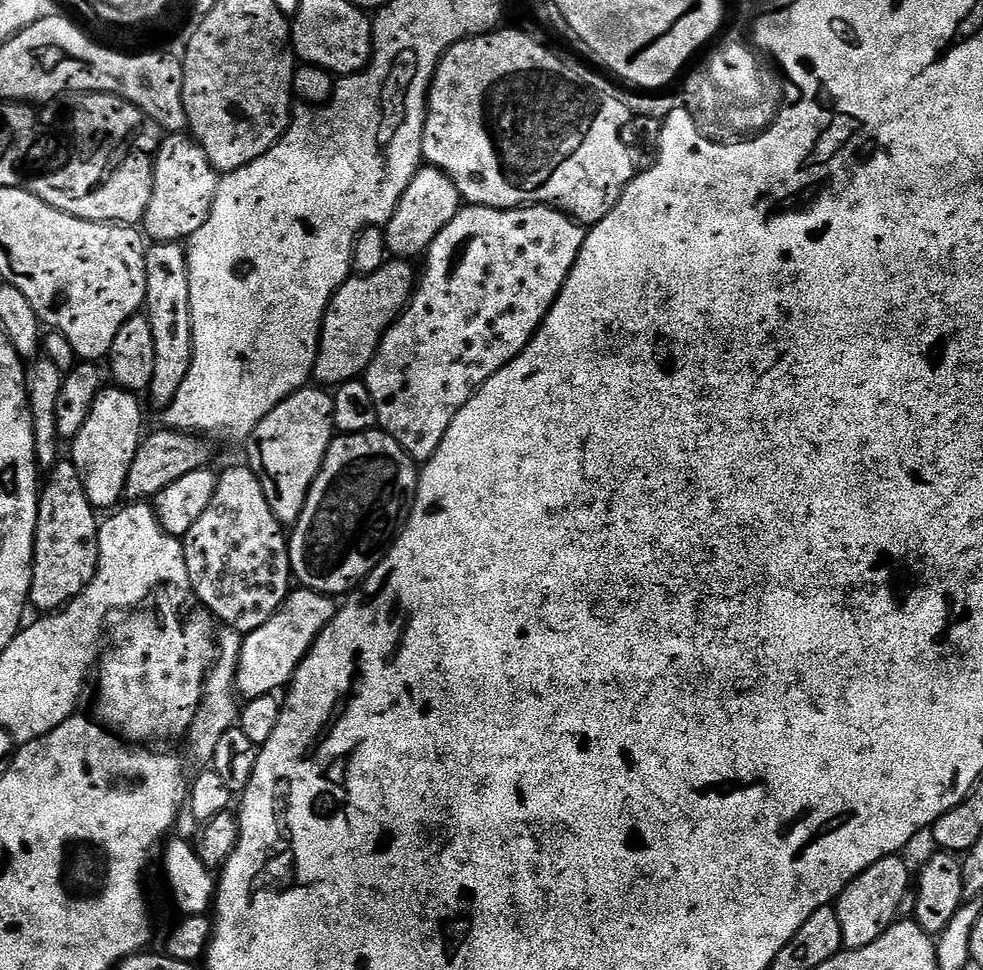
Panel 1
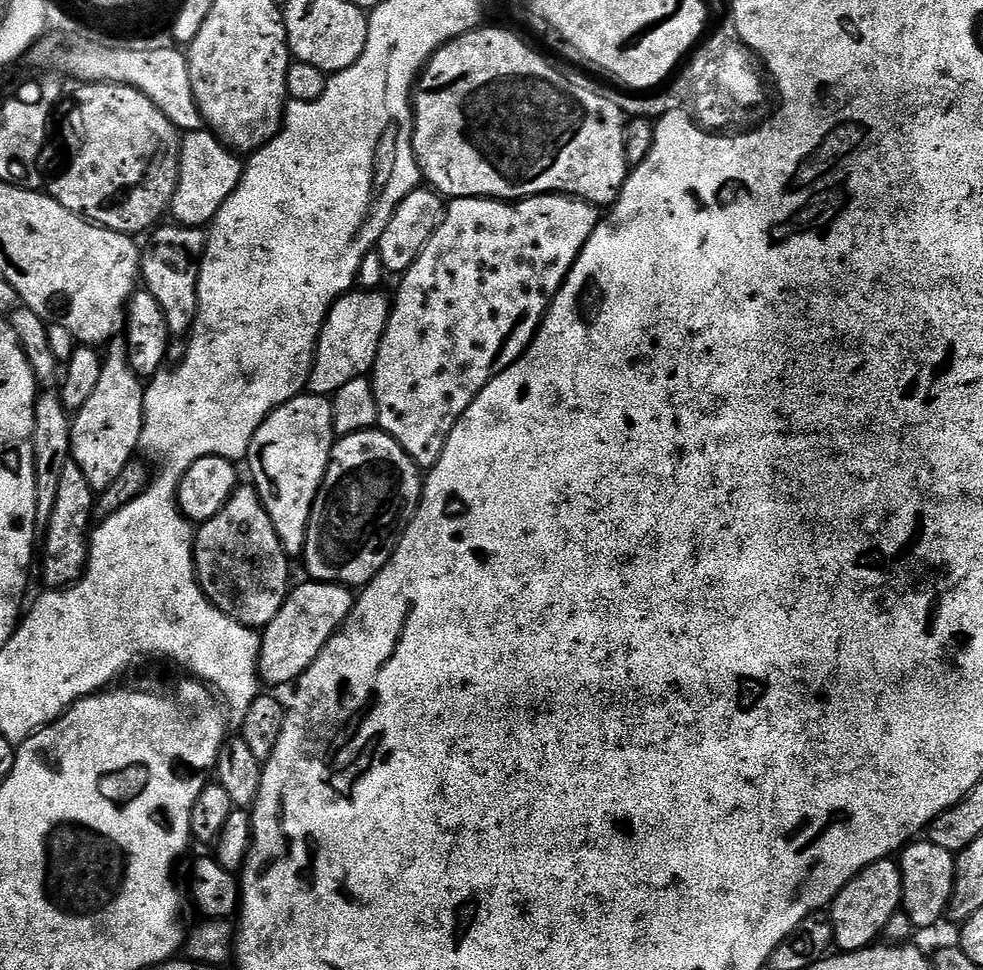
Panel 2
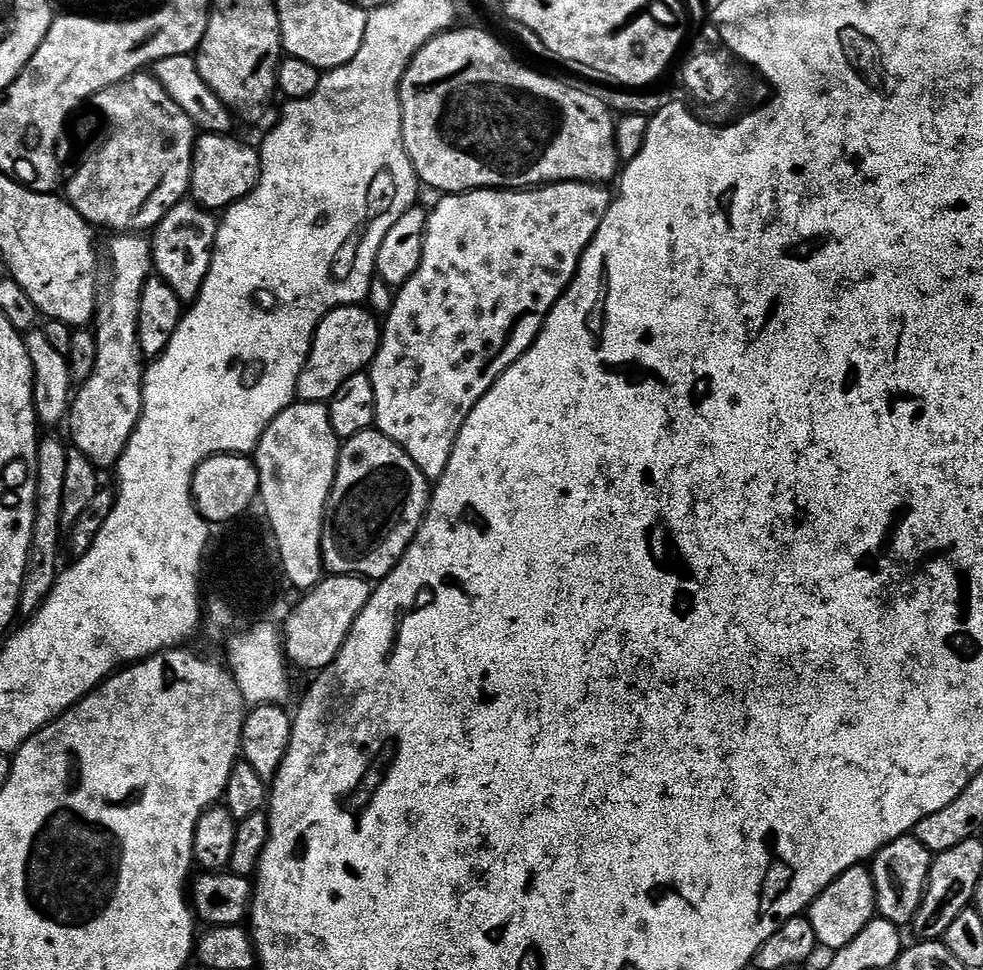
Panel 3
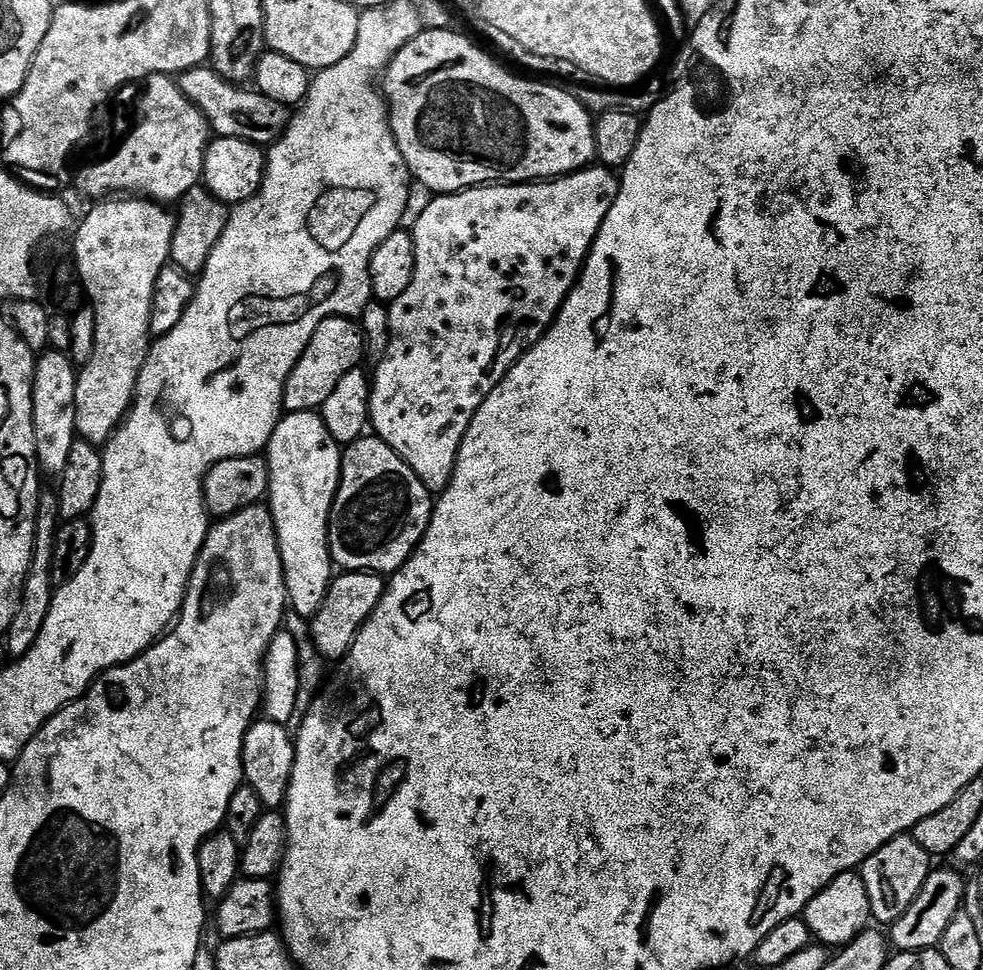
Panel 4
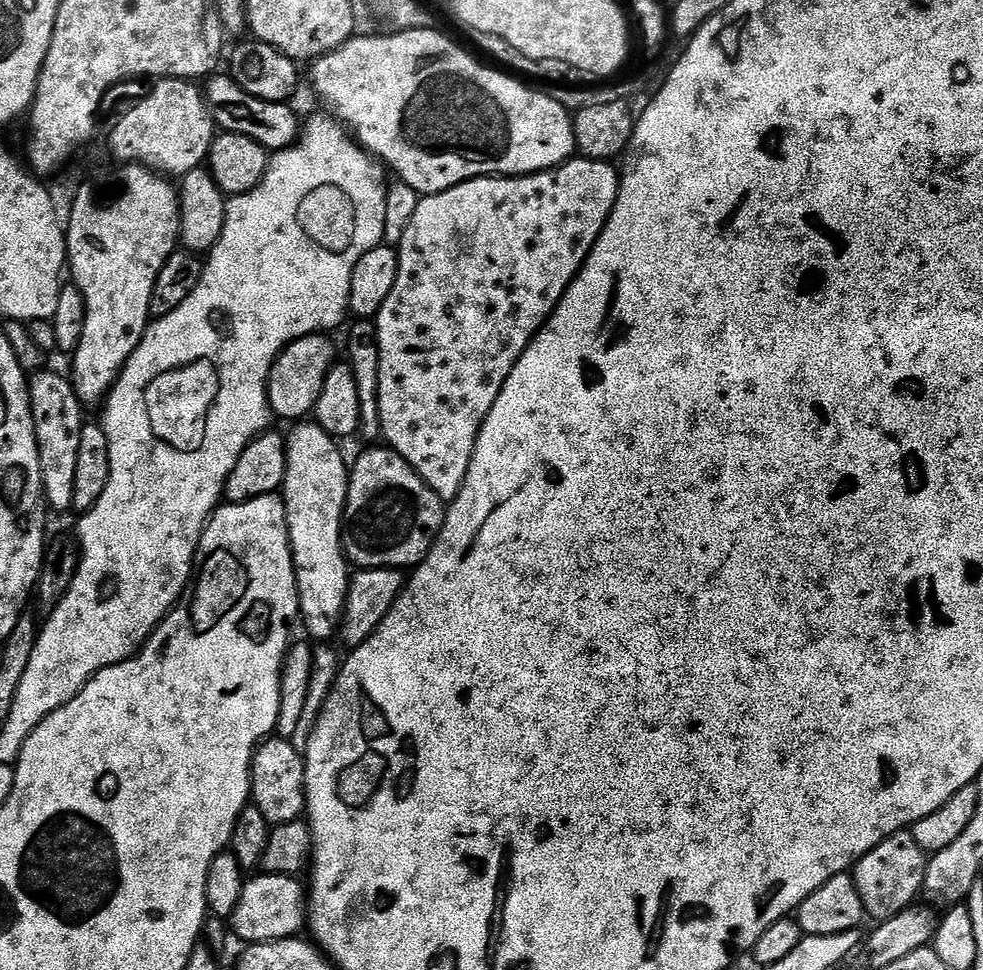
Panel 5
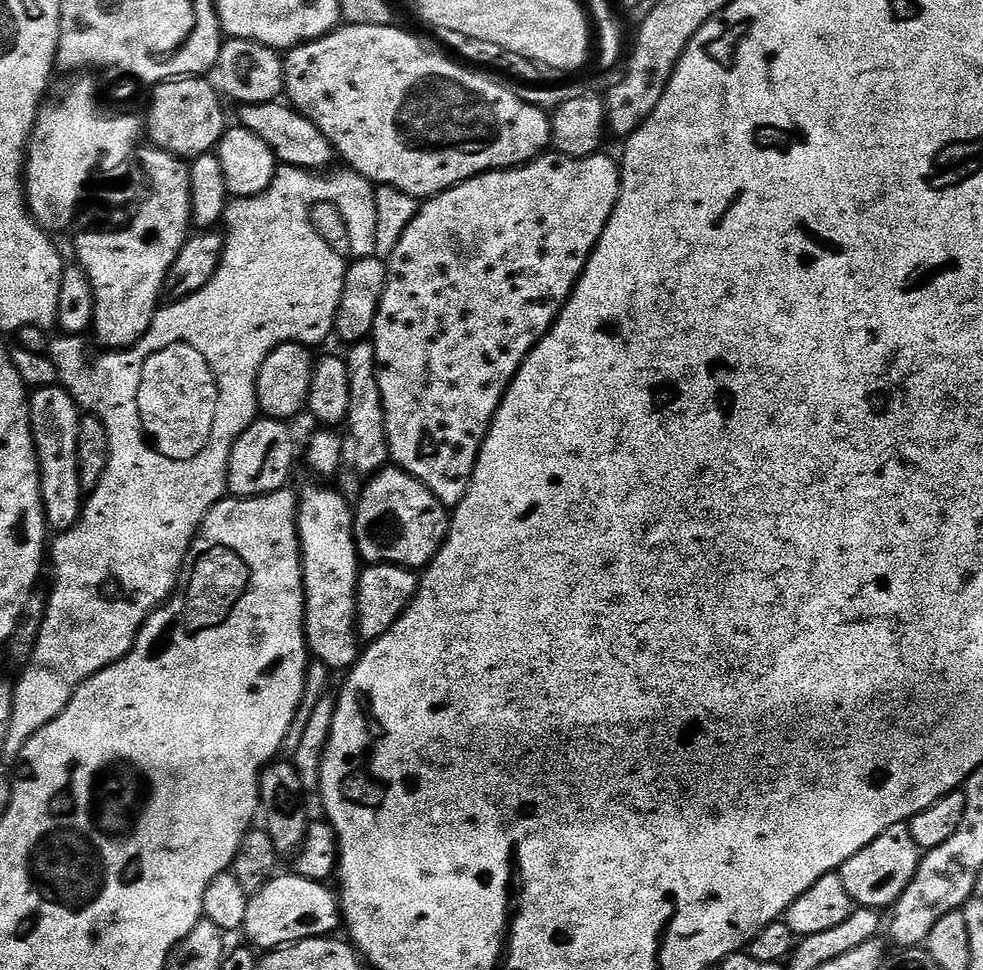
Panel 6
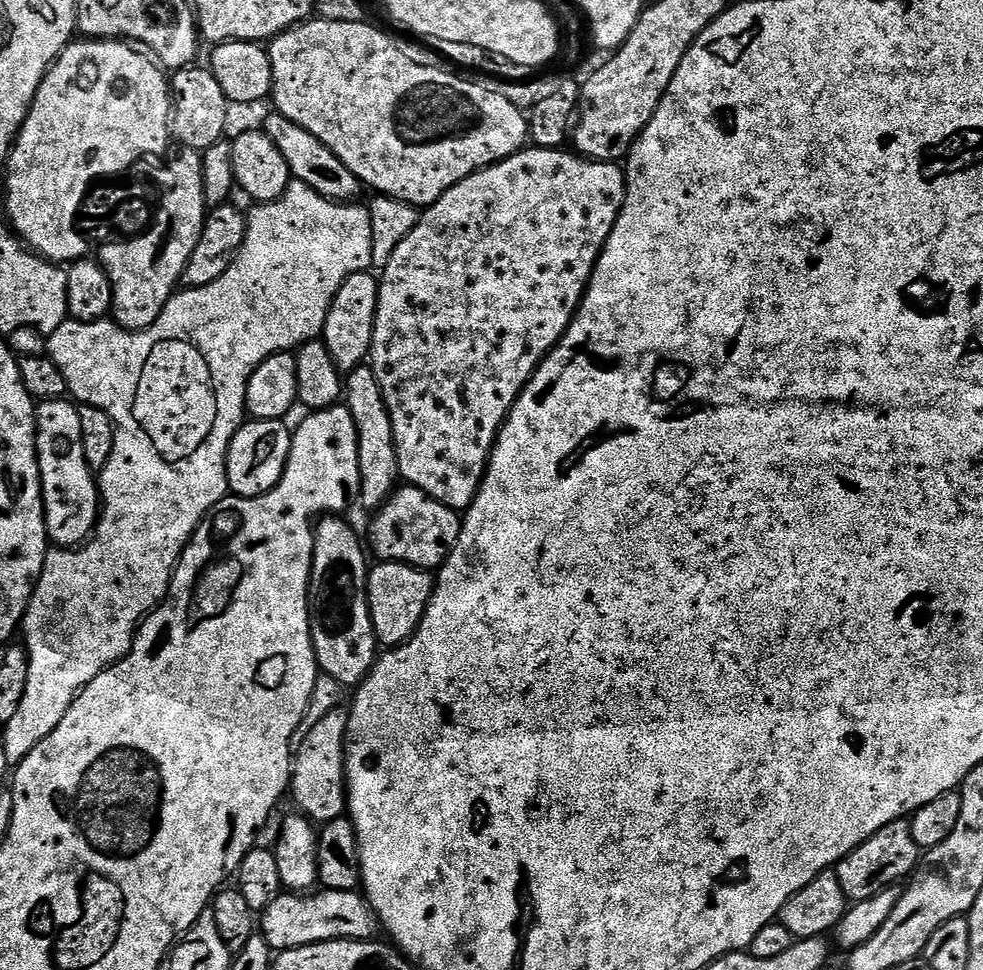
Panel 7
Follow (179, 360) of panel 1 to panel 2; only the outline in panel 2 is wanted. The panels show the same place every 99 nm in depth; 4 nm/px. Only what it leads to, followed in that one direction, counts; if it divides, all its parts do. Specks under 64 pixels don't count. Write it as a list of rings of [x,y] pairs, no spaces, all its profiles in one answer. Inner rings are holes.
[[[168,222],[157,227],[148,238],[148,245],[143,245],[140,254],[143,287],[150,294],[154,294],[158,306],[162,306],[162,314],[166,314],[169,337],[187,337],[196,322],[200,281],[200,265],[197,258],[204,255],[205,233],[199,228],[185,228],[183,224]]]

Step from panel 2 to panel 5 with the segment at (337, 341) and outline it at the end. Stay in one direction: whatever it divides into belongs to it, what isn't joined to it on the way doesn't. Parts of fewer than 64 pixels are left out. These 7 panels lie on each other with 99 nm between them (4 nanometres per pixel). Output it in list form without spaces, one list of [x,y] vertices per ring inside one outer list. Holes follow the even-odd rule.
[[[327,335],[303,336],[286,345],[268,375],[268,401],[273,417],[300,422],[316,411],[318,394],[322,394],[324,379],[337,359]]]

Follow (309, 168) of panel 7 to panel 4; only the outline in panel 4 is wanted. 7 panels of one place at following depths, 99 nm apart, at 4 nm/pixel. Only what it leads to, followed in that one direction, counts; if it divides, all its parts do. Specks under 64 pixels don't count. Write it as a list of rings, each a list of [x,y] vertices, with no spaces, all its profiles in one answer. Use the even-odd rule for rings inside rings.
[[[211,66],[190,68],[179,73],[178,83],[182,94],[186,94],[186,98],[190,98],[202,110],[202,114],[208,119],[209,129],[216,136],[242,138],[252,144],[271,146],[288,128],[289,105],[274,102],[274,98],[266,98],[251,87],[224,80]]]

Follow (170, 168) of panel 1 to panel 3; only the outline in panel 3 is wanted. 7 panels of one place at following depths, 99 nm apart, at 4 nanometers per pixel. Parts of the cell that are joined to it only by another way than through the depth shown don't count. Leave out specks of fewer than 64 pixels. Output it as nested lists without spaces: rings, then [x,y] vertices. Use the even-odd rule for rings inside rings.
[[[209,132],[197,135],[196,149],[192,155],[192,186],[190,196],[195,203],[202,208],[209,210],[227,209],[228,205],[238,203],[242,198],[246,198],[254,190],[254,186],[260,181],[260,154],[255,147],[243,144],[240,140],[235,140],[235,135],[221,134],[219,132]]]

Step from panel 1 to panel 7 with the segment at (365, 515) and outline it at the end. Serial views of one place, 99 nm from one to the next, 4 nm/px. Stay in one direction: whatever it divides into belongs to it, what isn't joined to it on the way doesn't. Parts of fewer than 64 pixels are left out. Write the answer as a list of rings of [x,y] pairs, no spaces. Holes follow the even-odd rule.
[[[397,487],[392,497],[373,516],[376,517],[368,528],[368,536],[366,532],[366,540],[370,545],[371,555],[373,557],[376,555],[375,559],[380,562],[409,564],[411,568],[439,570],[454,550],[460,537],[461,513],[430,498],[430,494],[426,494],[420,488]]]

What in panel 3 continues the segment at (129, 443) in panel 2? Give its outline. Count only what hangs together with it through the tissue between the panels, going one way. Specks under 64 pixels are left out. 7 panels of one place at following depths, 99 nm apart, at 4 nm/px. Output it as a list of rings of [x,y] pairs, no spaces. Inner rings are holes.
[[[116,234],[108,244],[108,260],[112,263],[112,285],[108,288],[108,301],[103,301],[95,321],[96,328],[96,361],[92,364],[92,373],[84,385],[79,385],[72,401],[72,407],[66,417],[66,428],[72,431],[71,443],[75,451],[86,454],[97,469],[115,469],[122,458],[126,446],[132,437],[132,431],[140,420],[140,411],[144,408],[144,370],[145,357],[140,355],[138,342],[138,310],[142,290],[149,276],[153,275],[152,245],[140,234]]]

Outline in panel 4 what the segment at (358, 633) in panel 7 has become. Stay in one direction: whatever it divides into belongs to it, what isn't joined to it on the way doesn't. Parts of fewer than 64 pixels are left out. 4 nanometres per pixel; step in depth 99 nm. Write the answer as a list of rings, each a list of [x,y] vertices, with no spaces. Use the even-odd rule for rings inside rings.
[[[315,412],[281,415],[266,449],[268,461],[267,507],[276,527],[284,581],[291,611],[309,618],[318,614],[334,579],[328,549],[328,523],[340,485],[342,446],[326,430],[326,422]]]

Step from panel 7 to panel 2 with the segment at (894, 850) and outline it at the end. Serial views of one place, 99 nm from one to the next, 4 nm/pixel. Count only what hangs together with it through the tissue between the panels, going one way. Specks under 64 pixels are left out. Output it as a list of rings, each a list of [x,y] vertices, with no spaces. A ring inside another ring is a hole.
[[[920,838],[899,853],[898,869],[902,911],[908,916],[913,929],[928,928],[938,923],[940,916],[942,920],[948,901],[952,899],[952,879],[956,876],[953,853],[942,850],[942,846],[934,846],[927,838]]]

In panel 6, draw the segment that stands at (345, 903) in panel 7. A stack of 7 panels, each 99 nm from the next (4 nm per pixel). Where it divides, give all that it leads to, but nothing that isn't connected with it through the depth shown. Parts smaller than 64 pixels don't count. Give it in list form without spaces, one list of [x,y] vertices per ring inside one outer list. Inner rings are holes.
[[[277,874],[268,880],[266,886],[262,890],[258,890],[258,894],[248,897],[248,905],[246,906],[246,922],[242,929],[242,936],[245,936],[247,943],[256,950],[271,950],[273,948],[286,948],[290,944],[297,944],[303,940],[309,940],[315,936],[331,937],[332,932],[342,924],[340,914],[340,902],[335,891],[328,889],[327,883],[311,880],[310,878],[302,878],[295,874],[283,876]]]

